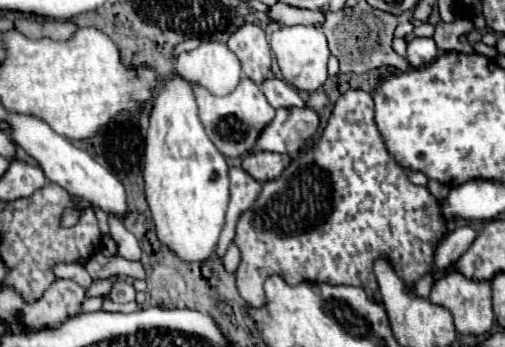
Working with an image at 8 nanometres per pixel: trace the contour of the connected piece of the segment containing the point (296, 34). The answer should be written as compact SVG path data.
M281 26L271 34L271 50L279 62L283 78L297 90L315 92L327 80L327 38L317 26Z

